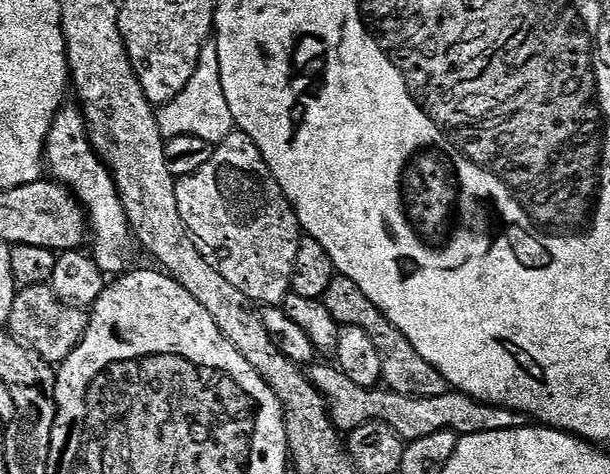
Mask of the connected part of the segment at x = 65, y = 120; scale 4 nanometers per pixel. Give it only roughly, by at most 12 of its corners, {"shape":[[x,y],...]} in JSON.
{"shape":[[78,109],[45,147],[50,177],[79,200],[104,275],[132,269],[131,225]]}

